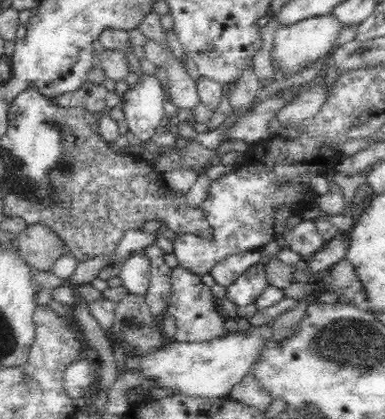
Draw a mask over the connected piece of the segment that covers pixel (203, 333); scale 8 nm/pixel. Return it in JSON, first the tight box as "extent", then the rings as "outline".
{"extent":[166,265,226,341],"outline":[[[180,265],[174,266],[171,268],[169,281],[171,289],[166,306],[177,326],[173,338],[178,341],[204,340],[226,332],[224,318],[213,309],[210,289],[200,281],[196,273]]]}

